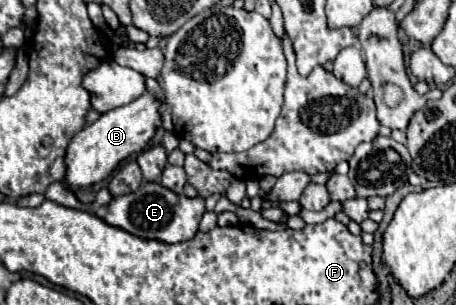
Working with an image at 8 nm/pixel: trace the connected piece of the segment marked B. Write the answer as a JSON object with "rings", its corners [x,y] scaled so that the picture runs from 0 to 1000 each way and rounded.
{"rings":[[[314,305],[305,325],[270,351],[226,370],[208,403],[173,430],[147,482],[147,508],[143,508],[147,574],[138,593],[156,620],[173,620],[173,613],[195,613],[204,600],[235,587],[270,521],[279,521],[292,502],[314,495],[322,469],[336,456],[344,430],[340,416],[353,416],[349,351],[353,351],[353,331],[340,311]]]}

